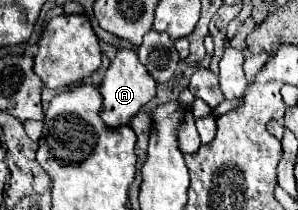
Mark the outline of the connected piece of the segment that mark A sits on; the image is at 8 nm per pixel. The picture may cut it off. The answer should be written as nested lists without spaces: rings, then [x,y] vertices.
[[[118,50],[116,58],[112,60],[100,84],[100,92],[104,96],[104,104],[100,112],[102,120],[108,126],[122,126],[122,124],[130,124],[130,120],[156,96],[156,82],[146,72],[144,64],[138,60],[138,54],[134,50]]]

